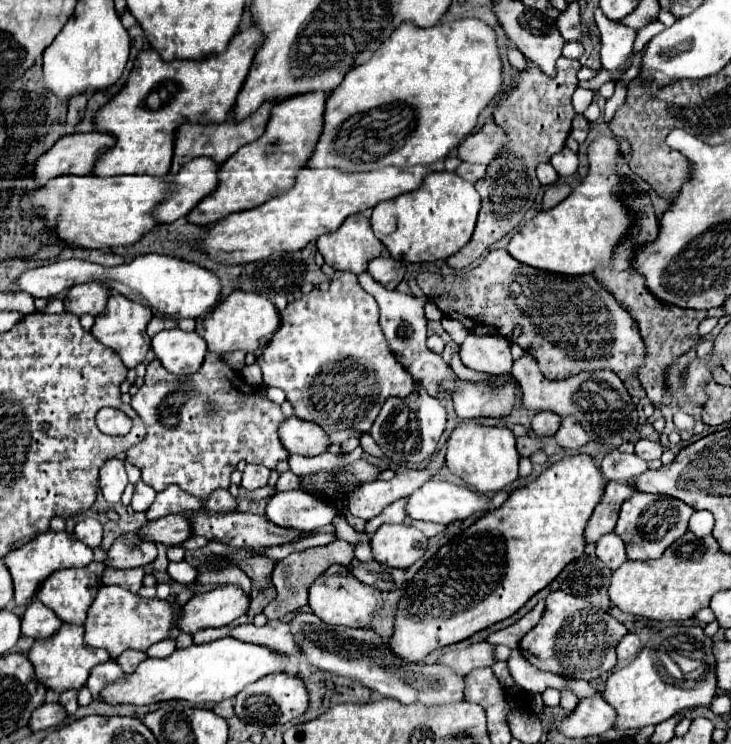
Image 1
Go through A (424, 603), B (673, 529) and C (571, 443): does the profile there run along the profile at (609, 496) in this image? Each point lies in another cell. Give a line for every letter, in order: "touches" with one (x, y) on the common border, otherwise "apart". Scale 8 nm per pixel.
A: touches (591, 514)
B: touches (619, 510)
C: apart

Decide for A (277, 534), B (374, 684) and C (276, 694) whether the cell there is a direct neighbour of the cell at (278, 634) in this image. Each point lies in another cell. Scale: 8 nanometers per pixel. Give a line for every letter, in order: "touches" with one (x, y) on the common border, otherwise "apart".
A: apart
B: touches (295, 639)
C: apart

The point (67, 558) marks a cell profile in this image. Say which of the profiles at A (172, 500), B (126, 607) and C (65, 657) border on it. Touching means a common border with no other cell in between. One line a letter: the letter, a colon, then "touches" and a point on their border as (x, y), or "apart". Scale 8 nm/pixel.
A: apart
B: apart
C: apart

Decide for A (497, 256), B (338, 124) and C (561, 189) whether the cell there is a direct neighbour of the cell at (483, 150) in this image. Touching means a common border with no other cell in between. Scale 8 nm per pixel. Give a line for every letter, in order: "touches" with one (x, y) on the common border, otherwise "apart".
A: apart
B: touches (466, 137)
C: apart

